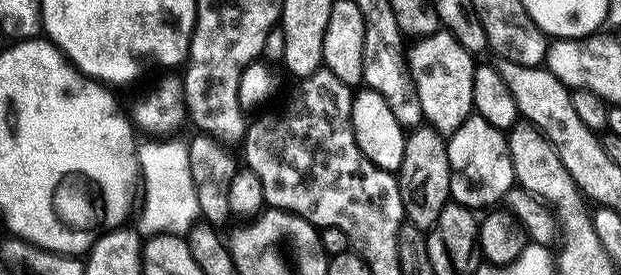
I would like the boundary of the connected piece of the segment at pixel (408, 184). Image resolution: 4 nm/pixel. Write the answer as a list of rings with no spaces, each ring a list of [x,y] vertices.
[[[427,123],[411,128],[406,134],[404,159],[396,170],[406,221],[423,231],[434,226],[436,219],[440,219],[440,211],[444,211],[450,201],[450,164],[446,143],[447,138]]]

